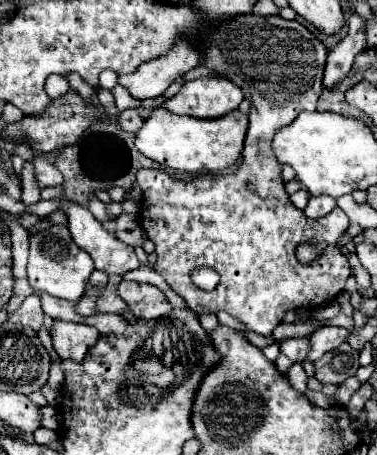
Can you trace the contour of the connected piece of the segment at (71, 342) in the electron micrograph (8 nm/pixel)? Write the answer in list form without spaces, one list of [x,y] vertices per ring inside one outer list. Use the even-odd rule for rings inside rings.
[[[55,320],[53,330],[53,348],[63,360],[81,362],[83,356],[89,352],[89,346],[93,346],[99,338],[97,328],[87,324],[75,324],[75,322],[61,322]]]

